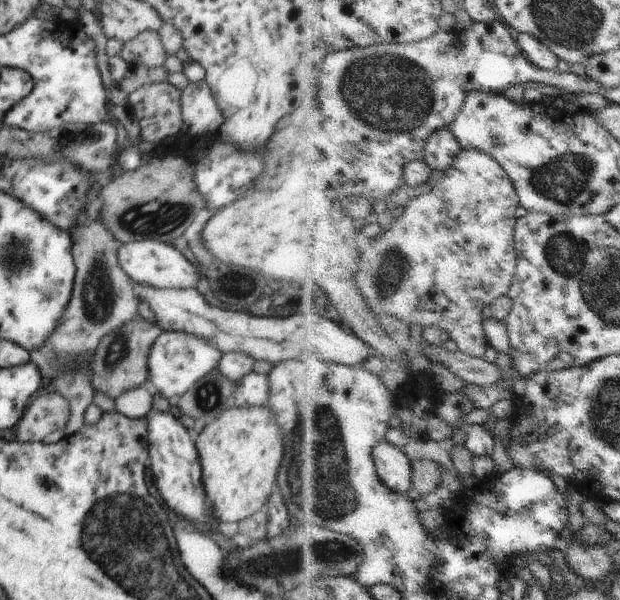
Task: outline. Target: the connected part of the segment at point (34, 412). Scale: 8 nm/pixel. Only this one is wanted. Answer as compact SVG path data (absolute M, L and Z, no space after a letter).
M43 387L38 394L32 396L29 406L16 426L18 440L36 442L58 429L63 429L69 417L69 404L63 395Z

